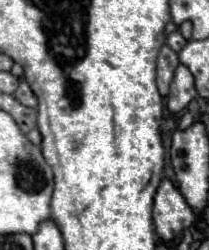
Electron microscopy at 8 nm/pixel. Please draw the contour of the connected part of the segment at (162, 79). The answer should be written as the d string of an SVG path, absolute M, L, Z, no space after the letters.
M162 46L160 48L160 54L158 54L158 72L156 72L156 84L158 84L158 92L162 96L168 96L168 88L170 88L170 82L174 78L174 70L176 66L180 64L178 62L178 54L170 48L170 46Z

